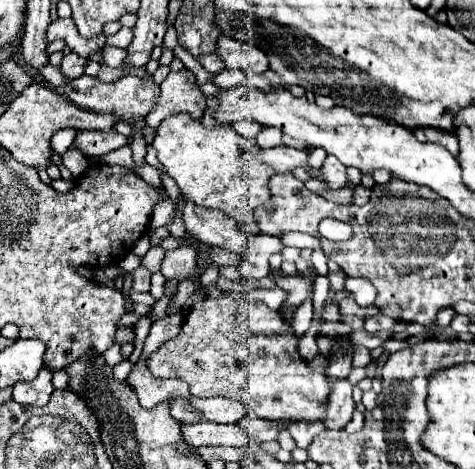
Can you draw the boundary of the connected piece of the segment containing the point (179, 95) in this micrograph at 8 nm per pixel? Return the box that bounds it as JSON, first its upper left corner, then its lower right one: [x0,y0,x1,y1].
[146,69,206,127]

